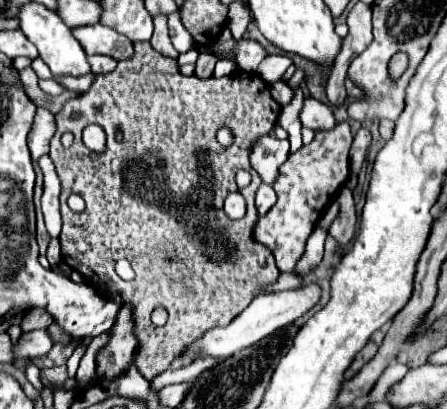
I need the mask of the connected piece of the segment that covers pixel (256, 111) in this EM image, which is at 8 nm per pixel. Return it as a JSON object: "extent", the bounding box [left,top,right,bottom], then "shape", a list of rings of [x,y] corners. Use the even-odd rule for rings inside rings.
{"extent":[50,41,280,379],"shape":[[[136,41],[130,59],[118,61],[112,73],[98,75],[86,93],[70,99],[56,115],[58,129],[50,143],[50,157],[62,181],[62,261],[72,271],[78,271],[84,283],[98,295],[104,295],[104,299],[132,305],[134,335],[138,339],[134,365],[146,379],[166,371],[180,349],[212,325],[228,325],[256,295],[260,295],[260,291],[274,285],[280,275],[272,251],[254,239],[254,225],[260,217],[254,197],[262,181],[250,165],[254,143],[270,133],[278,123],[280,111],[272,111],[270,93],[256,91],[254,79],[254,75],[244,71],[234,71],[220,79],[182,75],[176,59],[158,53],[150,41]],[[90,123],[106,131],[106,149],[102,153],[90,151],[82,141],[82,131]],[[224,125],[234,133],[234,145],[228,149],[216,141],[216,131]],[[116,129],[122,129],[122,141],[116,141]],[[66,131],[74,133],[74,143],[70,147],[60,143]],[[240,169],[252,175],[252,183],[244,189],[236,185],[236,171]],[[230,191],[240,191],[248,205],[246,217],[238,221],[230,219],[222,207]],[[74,193],[86,201],[82,213],[74,213],[66,203]],[[118,259],[130,261],[136,273],[132,281],[122,281],[116,275],[114,263]],[[158,305],[168,311],[168,321],[162,327],[154,327],[150,321]]]}

